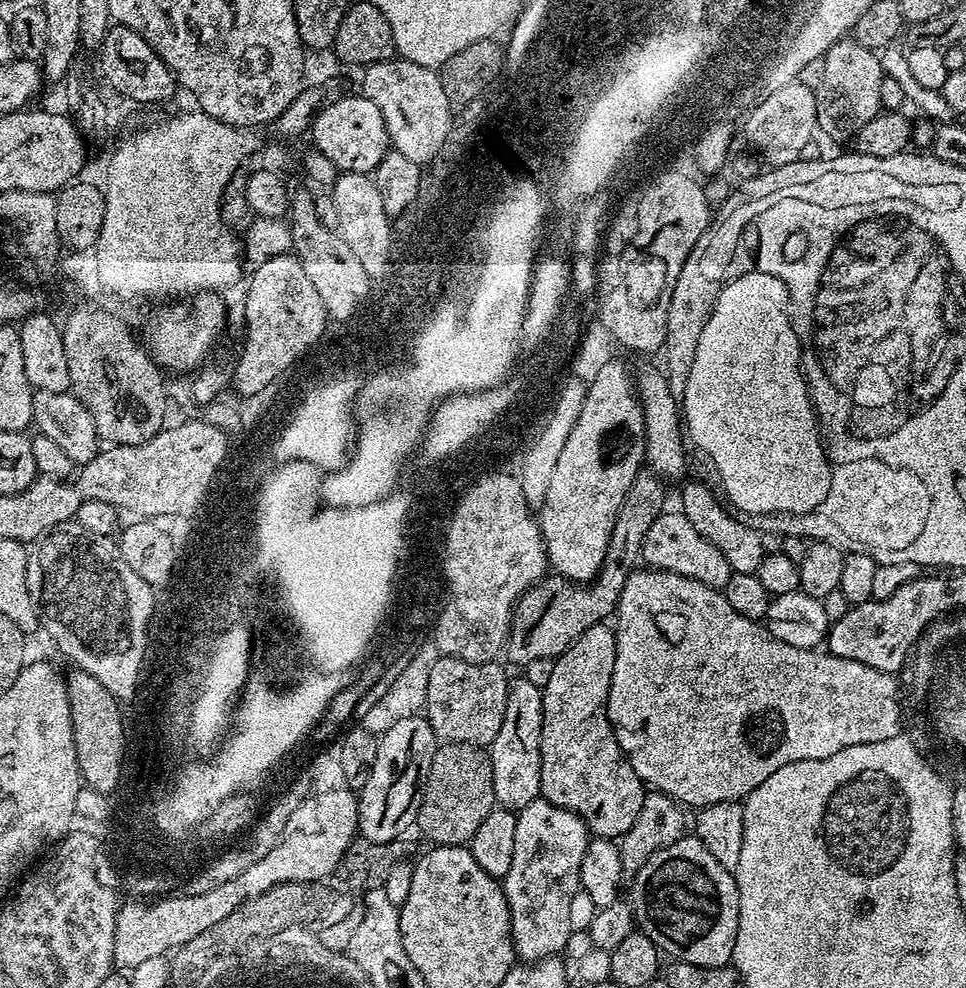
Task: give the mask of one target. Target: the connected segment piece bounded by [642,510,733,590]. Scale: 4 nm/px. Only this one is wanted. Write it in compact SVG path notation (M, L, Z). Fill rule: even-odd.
M679 510L661 512L654 526L646 530L642 560L645 565L662 568L665 572L682 574L686 578L694 578L706 586L721 590L726 586L726 582L730 582L733 573L722 550L718 550L714 542L706 542L706 538L702 538L702 534L698 534L698 530L690 526L690 518L686 518Z

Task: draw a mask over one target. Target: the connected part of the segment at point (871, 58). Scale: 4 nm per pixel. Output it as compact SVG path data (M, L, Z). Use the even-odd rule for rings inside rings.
M842 38L825 56L822 78L814 89L816 95L816 127L828 136L850 138L870 118L880 115L881 88L885 79L879 55L873 49L862 46L851 38Z

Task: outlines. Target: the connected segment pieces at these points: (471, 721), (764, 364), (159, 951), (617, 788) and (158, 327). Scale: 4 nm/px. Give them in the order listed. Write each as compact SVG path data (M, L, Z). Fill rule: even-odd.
M441 655L431 661L426 679L429 682L427 692L426 718L441 741L449 744L474 744L490 746L494 738L498 738L498 730L502 730L502 718L506 718L506 702L508 701L508 686L510 676L504 673L500 662L479 664L461 659L447 659Z
M758 271L747 272L725 284L714 297L712 313L708 316L706 326L700 335L698 350L694 354L694 366L690 366L690 376L682 380L682 420L686 425L687 435L712 459L716 472L720 475L720 484L724 487L723 495L728 495L727 503L735 510L746 510L754 514L767 512L787 512L793 516L803 516L817 508L826 498L832 485L833 465L826 451L822 433L818 427L816 409L812 407L812 398L808 395L808 386L802 371L802 349L792 327L788 291L778 278Z
M274 847L260 862L250 866L247 872L218 886L208 894L169 894L149 902L144 898L129 899L129 904L121 903L116 913L116 933L114 934L113 965L120 970L130 970L146 958L168 956L181 948L190 938L198 938L202 930L210 930L214 922L234 914L240 904L245 904L249 896L262 894L275 884L286 883L286 850Z
M607 623L590 626L577 640L570 645L562 655L555 657L555 664L551 671L550 682L542 687L544 694L544 717L542 718L542 738L540 739L540 796L549 800L551 804L562 806L578 814L584 820L589 833L593 837L607 836L609 838L622 838L634 826L638 818L638 810L642 810L642 802L646 795L646 785L638 778L634 766L630 766L628 757L620 748L616 737L616 729L612 719L608 717L608 695L610 682L614 678L614 658L616 657L616 633Z
M204 296L197 302L196 308L188 304L172 304L169 308L158 309L156 317L148 324L146 344L161 368L182 374L187 371L186 368L199 369L213 355L212 347L223 328L223 306L214 297Z

